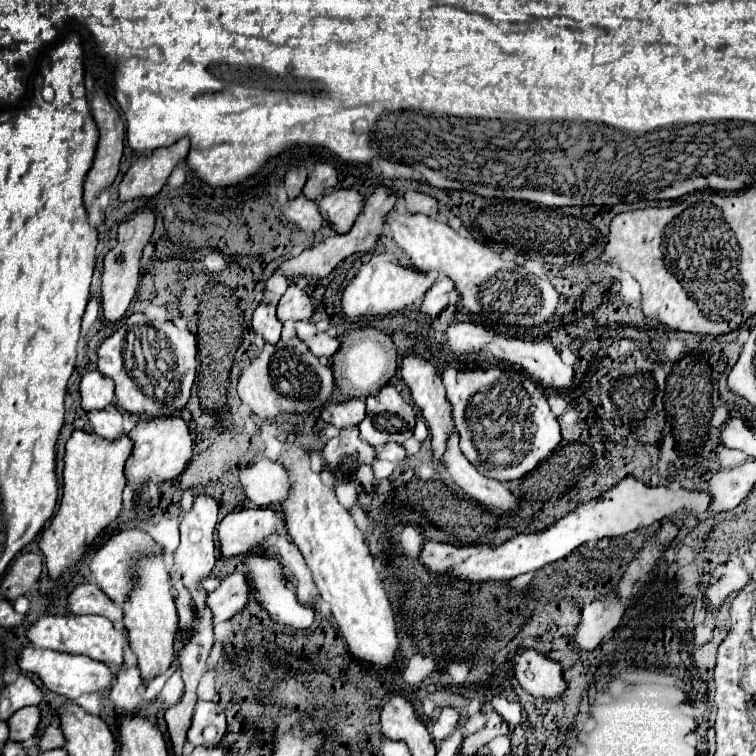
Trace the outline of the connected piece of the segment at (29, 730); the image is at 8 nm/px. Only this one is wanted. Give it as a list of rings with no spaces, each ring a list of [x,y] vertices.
[[[37,705],[23,707],[15,715],[11,715],[7,719],[7,723],[9,723],[9,729],[11,729],[11,741],[27,741],[39,729],[39,723],[41,723],[39,707]]]

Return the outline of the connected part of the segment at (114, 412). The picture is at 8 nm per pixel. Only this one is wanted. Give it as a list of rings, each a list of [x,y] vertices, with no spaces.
[[[109,405],[107,409],[101,409],[101,411],[91,411],[87,415],[93,425],[93,431],[103,439],[117,441],[127,433],[123,427],[123,413],[113,405]]]

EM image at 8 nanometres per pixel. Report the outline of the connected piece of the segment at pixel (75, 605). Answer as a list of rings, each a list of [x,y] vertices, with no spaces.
[[[95,583],[79,585],[71,593],[67,607],[71,613],[77,615],[101,615],[109,621],[123,621],[121,607],[109,601],[109,597],[105,597],[105,593],[101,593],[101,589]]]

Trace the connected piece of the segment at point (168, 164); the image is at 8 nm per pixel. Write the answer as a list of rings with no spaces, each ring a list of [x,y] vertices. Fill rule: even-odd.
[[[183,137],[171,147],[155,149],[149,157],[139,157],[119,185],[119,201],[155,197],[165,185],[175,165],[189,153],[189,139]]]

